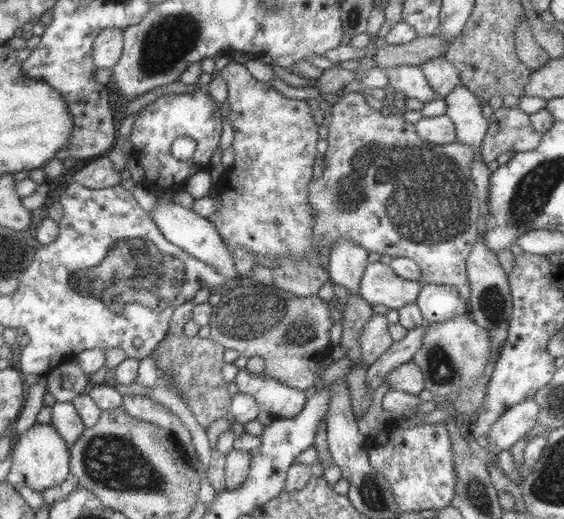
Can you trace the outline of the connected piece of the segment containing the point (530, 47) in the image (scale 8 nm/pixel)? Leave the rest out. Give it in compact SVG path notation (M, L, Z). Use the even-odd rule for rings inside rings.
M526 17L515 24L513 39L518 61L522 62L522 65L530 72L538 70L540 66L544 66L544 64L548 62L548 54L546 54L540 46L536 45L536 41L533 39L532 31Z

